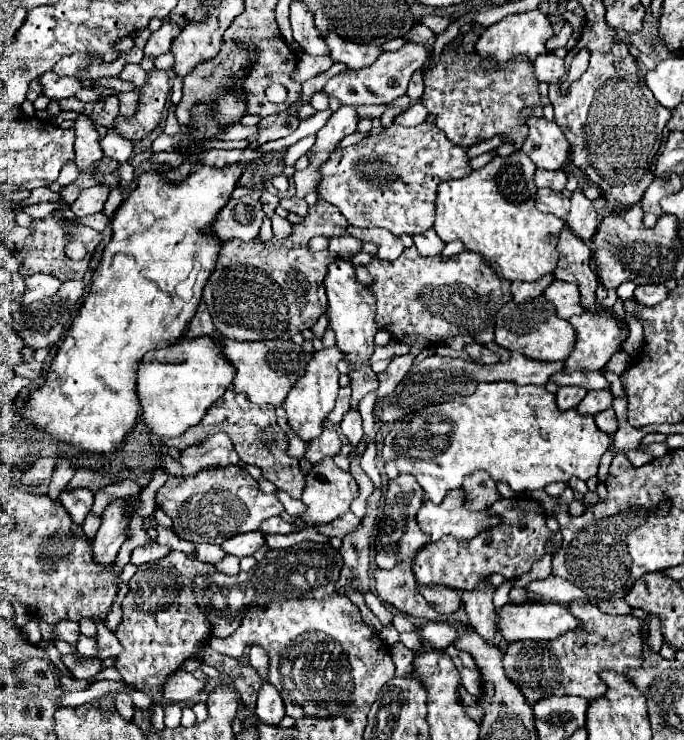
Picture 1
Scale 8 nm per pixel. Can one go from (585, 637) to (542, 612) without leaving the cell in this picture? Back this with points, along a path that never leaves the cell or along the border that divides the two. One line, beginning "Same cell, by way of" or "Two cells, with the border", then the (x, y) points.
Two cells, with the border (505, 643), (521, 642), (522, 640), (552, 641), (557, 639), (557, 637), (561, 637), (562, 634), (581, 628), (582, 621), (569, 611), (567, 605)

